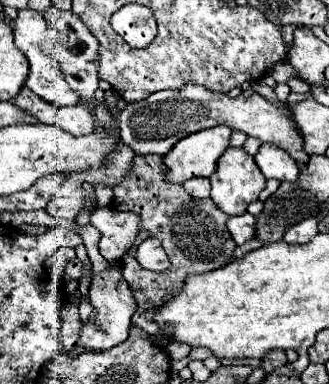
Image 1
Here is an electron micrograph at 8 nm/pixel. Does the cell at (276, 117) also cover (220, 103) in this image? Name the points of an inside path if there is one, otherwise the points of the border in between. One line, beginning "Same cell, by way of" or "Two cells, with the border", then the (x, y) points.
Same cell, by way of (248, 117)

